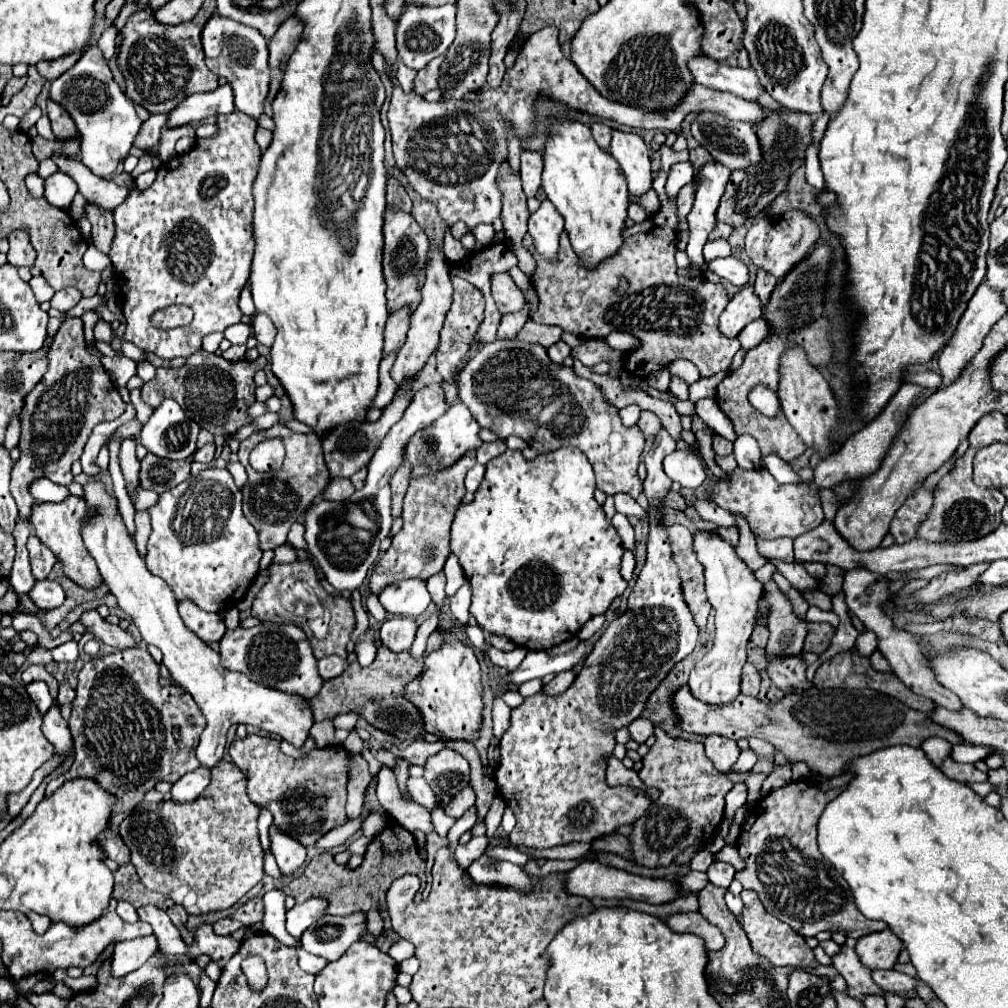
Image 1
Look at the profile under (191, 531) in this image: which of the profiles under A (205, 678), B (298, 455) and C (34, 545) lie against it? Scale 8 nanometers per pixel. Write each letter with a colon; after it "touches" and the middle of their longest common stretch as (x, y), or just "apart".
A: touches (161, 578)
B: touches (250, 520)
C: apart

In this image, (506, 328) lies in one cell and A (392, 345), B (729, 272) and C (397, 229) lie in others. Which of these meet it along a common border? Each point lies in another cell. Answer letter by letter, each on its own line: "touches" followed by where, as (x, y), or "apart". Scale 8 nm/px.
A: apart
B: apart
C: apart

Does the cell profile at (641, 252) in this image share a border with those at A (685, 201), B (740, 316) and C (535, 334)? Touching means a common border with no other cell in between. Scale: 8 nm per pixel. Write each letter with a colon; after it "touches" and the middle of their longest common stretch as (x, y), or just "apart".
A: touches (676, 217)
B: touches (719, 322)
C: touches (547, 324)

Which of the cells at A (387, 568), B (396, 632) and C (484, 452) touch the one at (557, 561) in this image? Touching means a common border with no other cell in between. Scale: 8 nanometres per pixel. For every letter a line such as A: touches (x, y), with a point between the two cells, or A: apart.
A: touches (450, 527)
B: apart
C: touches (495, 457)

